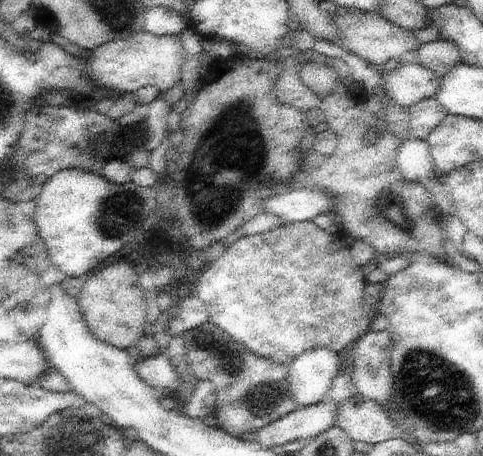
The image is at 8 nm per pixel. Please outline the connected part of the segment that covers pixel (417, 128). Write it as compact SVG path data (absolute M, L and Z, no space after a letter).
M435 97L420 100L410 106L408 111L412 136L418 139L426 139L448 115Z

